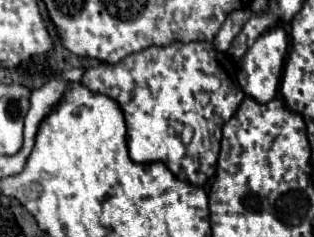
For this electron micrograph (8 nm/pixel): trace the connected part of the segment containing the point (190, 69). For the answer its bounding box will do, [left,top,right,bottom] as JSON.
[81,41,245,187]

